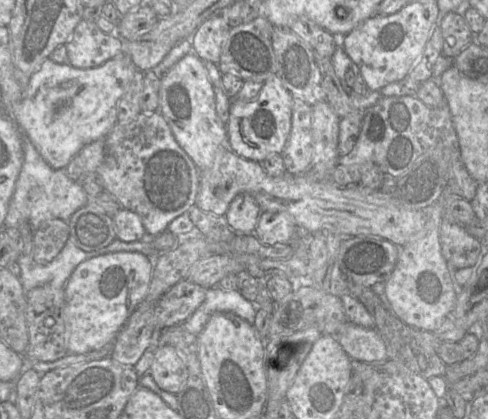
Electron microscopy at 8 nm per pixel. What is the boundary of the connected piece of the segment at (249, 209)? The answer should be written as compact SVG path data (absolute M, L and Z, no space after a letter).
M247 192L239 193L230 203L225 218L236 234L254 234L261 209Z

